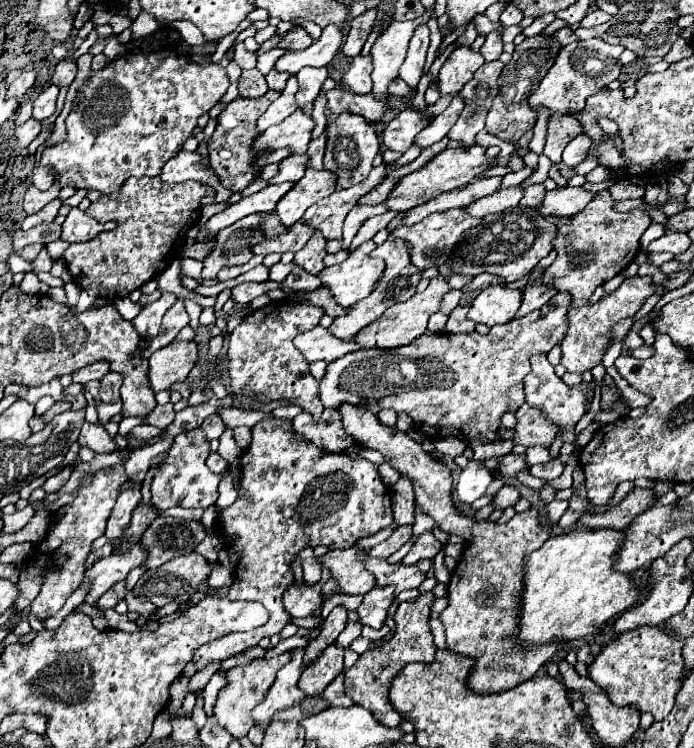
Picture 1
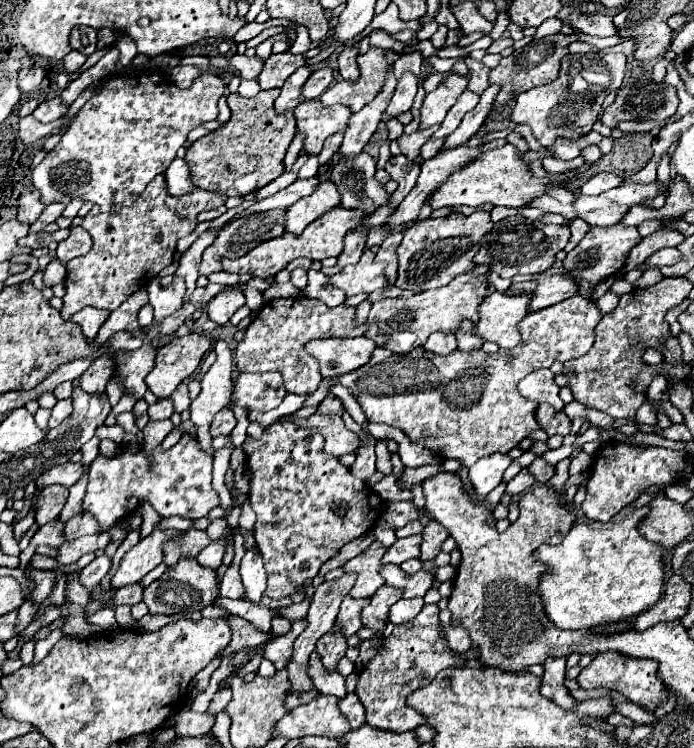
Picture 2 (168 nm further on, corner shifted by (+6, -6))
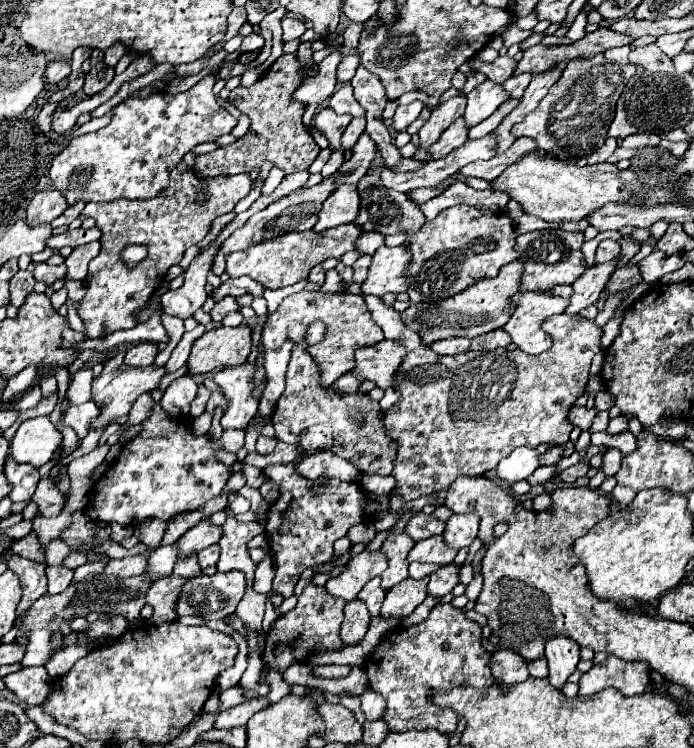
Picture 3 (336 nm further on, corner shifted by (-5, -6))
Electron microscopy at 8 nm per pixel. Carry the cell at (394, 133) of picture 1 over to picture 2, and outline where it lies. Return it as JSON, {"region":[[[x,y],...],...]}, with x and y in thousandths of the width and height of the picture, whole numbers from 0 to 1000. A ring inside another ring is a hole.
{"region":[[[621,168],[621,171],[612,171],[612,174],[601,174],[595,179],[578,179],[572,184],[572,193],[578,198],[578,206],[589,214],[598,214],[604,209],[604,198],[615,190],[615,184],[630,174],[630,168]]]}

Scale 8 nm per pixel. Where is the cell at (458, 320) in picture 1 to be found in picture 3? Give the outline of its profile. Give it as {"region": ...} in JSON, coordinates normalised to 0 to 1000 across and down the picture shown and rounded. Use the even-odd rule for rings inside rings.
{"region":[[[718,439],[715,444],[706,444],[706,447],[697,447],[697,449],[689,449],[680,455],[680,468],[712,468],[712,465],[729,465],[738,460],[738,452],[723,441]]]}

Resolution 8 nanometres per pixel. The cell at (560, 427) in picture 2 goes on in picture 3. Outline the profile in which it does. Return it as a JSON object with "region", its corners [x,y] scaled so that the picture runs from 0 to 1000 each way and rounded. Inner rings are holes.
{"region":[[[827,543],[827,545],[824,545],[824,551],[821,551],[821,561],[824,561],[824,567],[827,567],[827,570],[833,570],[833,572],[839,572],[839,575],[847,575],[847,572],[853,570],[853,561],[856,561],[856,556],[859,556],[859,553],[862,553],[862,548],[859,548],[859,545],[847,548],[847,545]]]}

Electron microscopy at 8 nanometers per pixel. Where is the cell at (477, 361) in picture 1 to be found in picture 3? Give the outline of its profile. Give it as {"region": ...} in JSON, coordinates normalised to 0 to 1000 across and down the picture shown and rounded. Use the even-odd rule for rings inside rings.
{"region":[[[524,396],[524,401],[536,417],[539,430],[550,439],[556,452],[573,455],[588,468],[588,476],[571,500],[568,516],[579,527],[579,535],[568,540],[553,559],[559,580],[576,594],[565,631],[571,639],[565,660],[576,663],[582,671],[628,660],[631,674],[640,674],[643,658],[660,636],[695,636],[697,631],[712,628],[715,620],[746,596],[772,599],[784,591],[816,594],[821,588],[827,570],[818,561],[818,551],[841,527],[844,511],[850,505],[850,484],[856,473],[865,471],[867,441],[853,428],[836,428],[824,420],[790,425],[784,430],[784,441],[798,452],[798,463],[795,468],[775,476],[755,473],[752,468],[735,471],[729,465],[715,465],[706,471],[674,468],[654,476],[634,476],[605,455],[602,444],[582,436],[576,417],[556,409],[545,396]]]}

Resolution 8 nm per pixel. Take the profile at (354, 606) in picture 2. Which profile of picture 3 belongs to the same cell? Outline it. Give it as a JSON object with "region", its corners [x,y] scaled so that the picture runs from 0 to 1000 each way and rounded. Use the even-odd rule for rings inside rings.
{"region":[[[548,770],[536,773],[519,791],[516,791],[516,799],[527,805],[530,816],[536,824],[545,824],[548,821],[548,813],[550,813],[550,805],[556,799],[556,789],[548,783]]]}

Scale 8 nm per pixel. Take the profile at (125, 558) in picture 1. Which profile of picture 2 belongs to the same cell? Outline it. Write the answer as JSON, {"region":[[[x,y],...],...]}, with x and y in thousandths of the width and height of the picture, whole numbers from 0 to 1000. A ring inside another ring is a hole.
{"region":[[[220,709],[212,719],[203,719],[177,746],[169,765],[160,773],[160,783],[171,786],[180,781],[200,778],[215,762],[232,754],[235,738],[232,730],[244,717],[255,717],[258,709]]]}

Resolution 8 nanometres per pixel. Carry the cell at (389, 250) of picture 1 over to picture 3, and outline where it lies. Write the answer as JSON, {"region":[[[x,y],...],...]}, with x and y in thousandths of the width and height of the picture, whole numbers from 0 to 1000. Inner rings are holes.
{"region":[[[527,233],[519,243],[519,286],[513,291],[513,299],[527,310],[527,307],[545,307],[553,313],[573,313],[573,310],[585,310],[594,313],[599,307],[605,307],[605,302],[614,297],[608,281],[602,278],[602,273],[597,273],[588,259],[571,257],[571,254],[556,254],[548,243],[545,233]]]}

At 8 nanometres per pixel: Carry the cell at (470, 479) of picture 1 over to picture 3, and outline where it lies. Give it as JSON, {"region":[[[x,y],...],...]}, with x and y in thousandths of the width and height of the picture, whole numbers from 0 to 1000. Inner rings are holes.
{"region":[[[744,599],[732,612],[726,612],[718,626],[715,634],[720,642],[729,642],[735,647],[761,639],[764,634],[769,634],[769,628],[778,623],[778,607],[772,604],[772,599]]]}

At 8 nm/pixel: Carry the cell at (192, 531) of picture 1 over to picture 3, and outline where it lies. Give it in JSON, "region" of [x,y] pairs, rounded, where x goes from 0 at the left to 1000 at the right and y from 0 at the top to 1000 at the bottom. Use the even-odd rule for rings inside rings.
{"region":[[[308,727],[308,730],[300,730],[294,735],[285,738],[285,751],[288,751],[288,759],[297,759],[297,757],[308,757],[314,751],[314,743],[317,743],[317,730]]]}

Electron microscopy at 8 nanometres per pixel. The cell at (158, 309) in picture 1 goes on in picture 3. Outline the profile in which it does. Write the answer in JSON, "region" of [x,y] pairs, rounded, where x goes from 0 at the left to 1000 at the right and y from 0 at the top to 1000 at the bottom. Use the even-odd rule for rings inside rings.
{"region":[[[303,324],[300,332],[294,332],[274,353],[274,358],[265,364],[265,382],[256,388],[242,388],[233,396],[233,409],[236,417],[245,422],[256,422],[262,428],[274,425],[300,398],[294,382],[297,382],[297,369],[305,358],[305,350],[314,340],[317,326]]]}

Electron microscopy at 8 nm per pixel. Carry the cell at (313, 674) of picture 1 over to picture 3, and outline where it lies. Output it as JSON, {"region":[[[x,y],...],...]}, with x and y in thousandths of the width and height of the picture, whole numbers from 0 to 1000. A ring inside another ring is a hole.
{"region":[[[504,802],[496,810],[496,832],[493,832],[493,842],[490,842],[490,853],[496,856],[499,864],[504,861],[516,861],[524,848],[530,845],[530,832],[533,832],[533,821],[530,813],[522,802]]]}

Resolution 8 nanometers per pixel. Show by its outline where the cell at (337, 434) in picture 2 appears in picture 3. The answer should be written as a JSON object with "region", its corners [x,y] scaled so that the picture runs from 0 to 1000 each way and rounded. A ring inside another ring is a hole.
{"region":[[[450,430],[438,447],[438,457],[427,460],[412,497],[412,521],[401,535],[401,543],[392,553],[392,567],[398,570],[398,586],[412,594],[429,594],[432,580],[452,564],[473,564],[481,572],[481,596],[478,604],[507,618],[522,634],[548,634],[559,636],[568,626],[568,612],[573,604],[573,591],[568,591],[550,564],[548,540],[533,535],[527,524],[490,527],[473,521],[461,513],[461,489],[444,473],[444,463],[452,463],[467,455],[470,433]],[[565,594],[565,596],[562,596]]]}

